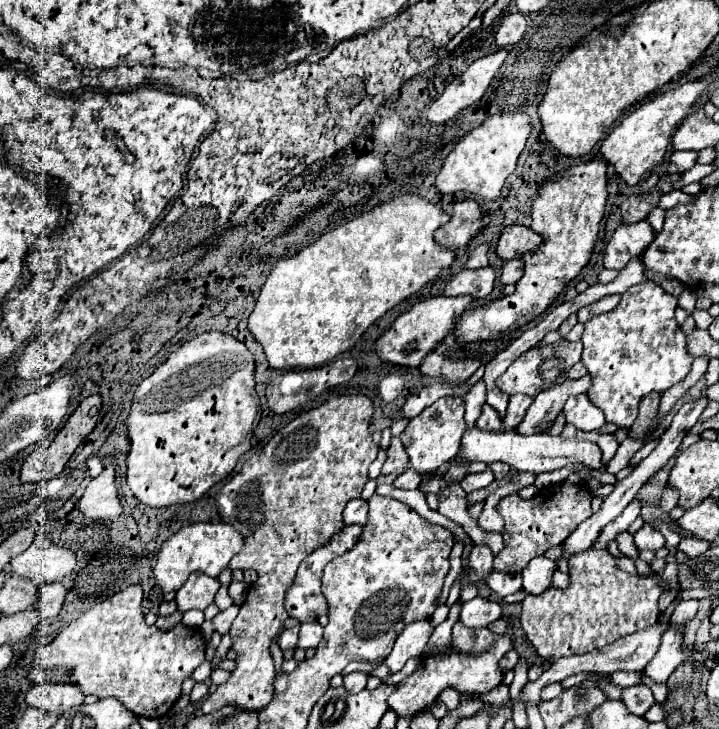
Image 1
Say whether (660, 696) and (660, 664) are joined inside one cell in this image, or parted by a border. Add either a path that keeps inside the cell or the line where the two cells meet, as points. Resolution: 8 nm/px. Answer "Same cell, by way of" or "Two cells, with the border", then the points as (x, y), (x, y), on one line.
Two cells, with the border (643, 674), (652, 678), (658, 683), (666, 683)

